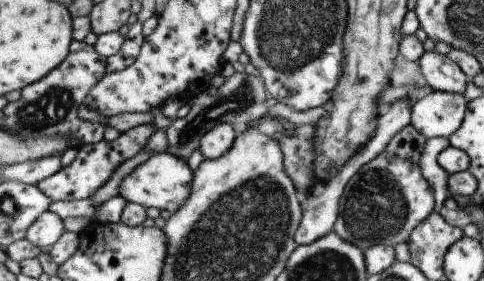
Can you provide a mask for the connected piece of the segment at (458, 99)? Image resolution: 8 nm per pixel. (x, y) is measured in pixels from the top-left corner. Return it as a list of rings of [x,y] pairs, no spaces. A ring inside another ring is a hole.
[[[432,90],[413,106],[411,124],[427,139],[449,138],[461,127],[468,102],[462,93]]]

